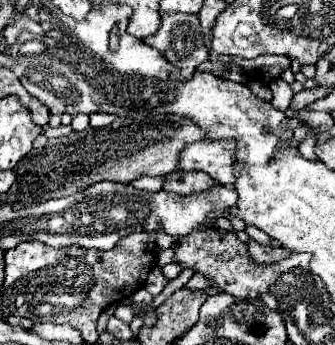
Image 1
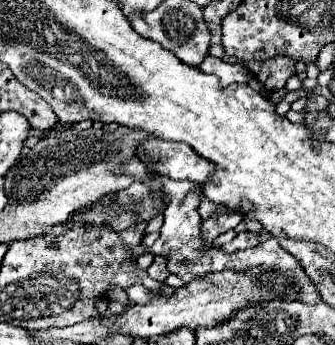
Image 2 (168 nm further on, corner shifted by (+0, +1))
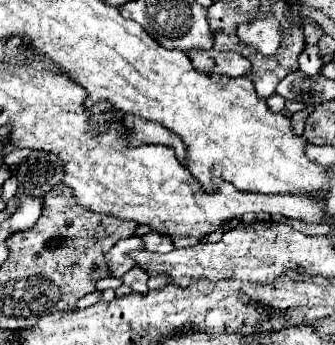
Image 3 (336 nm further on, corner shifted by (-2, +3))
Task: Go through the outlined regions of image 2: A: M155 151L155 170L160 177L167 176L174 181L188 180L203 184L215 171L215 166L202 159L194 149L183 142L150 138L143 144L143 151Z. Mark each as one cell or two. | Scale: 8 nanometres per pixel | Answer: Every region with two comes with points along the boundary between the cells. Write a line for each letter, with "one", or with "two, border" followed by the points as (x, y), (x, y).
A: one

